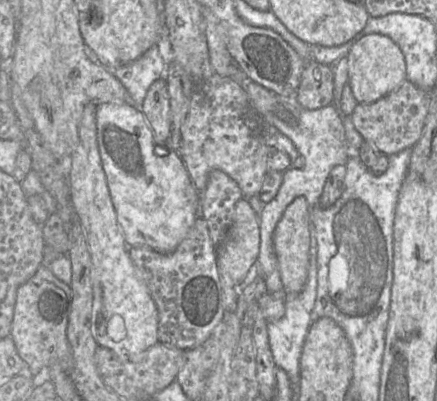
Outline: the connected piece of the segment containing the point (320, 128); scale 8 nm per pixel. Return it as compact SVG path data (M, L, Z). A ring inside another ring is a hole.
M330 104L316 110L299 111L295 116L296 125L288 124L278 116L268 118L268 127L286 135L296 147L299 155L304 158L304 166L300 169L293 166L283 171L283 179L276 196L267 202L258 216L260 226L260 249L257 258L259 274L264 278L267 293L285 293L281 282L278 262L273 245L273 233L284 211L296 197L304 197L309 208L319 205L326 179L330 171L337 165L347 163L351 154L339 111Z

